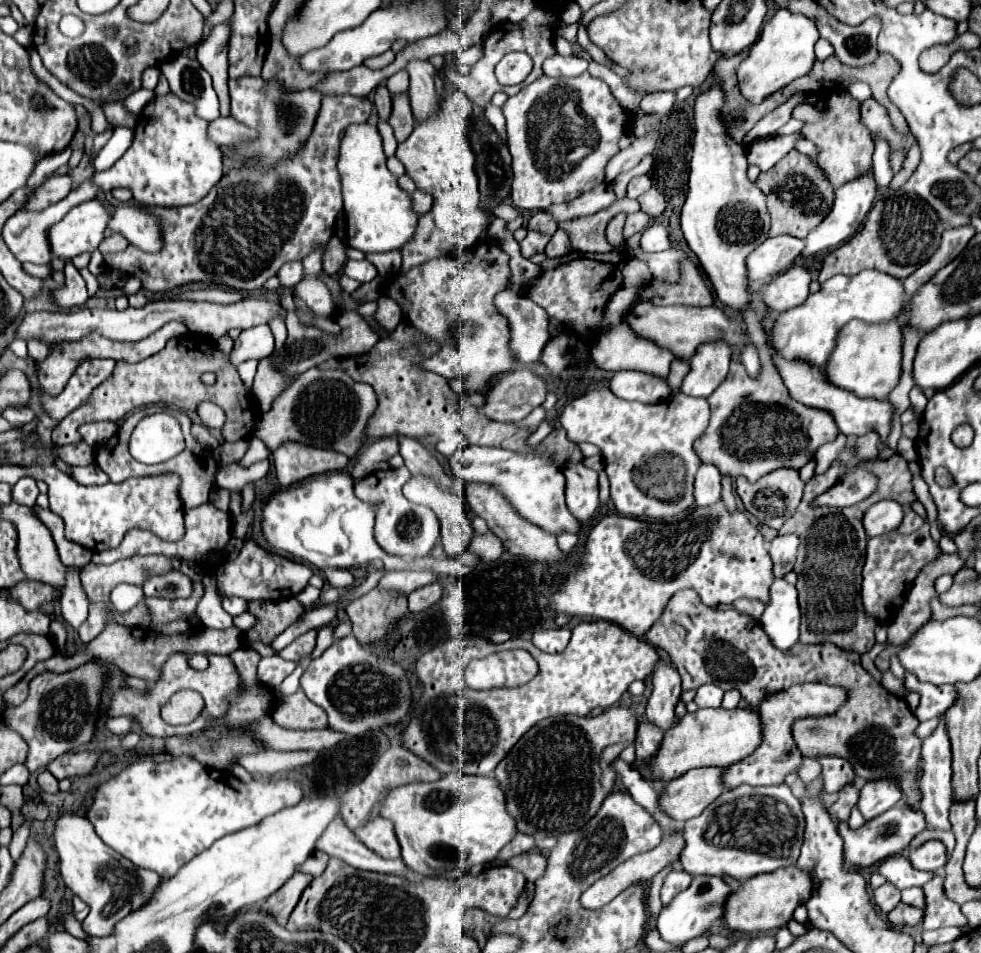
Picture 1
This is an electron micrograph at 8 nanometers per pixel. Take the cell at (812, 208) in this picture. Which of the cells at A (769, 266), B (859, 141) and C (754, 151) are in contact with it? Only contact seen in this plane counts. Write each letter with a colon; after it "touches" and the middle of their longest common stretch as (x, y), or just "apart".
A: touches (787, 234)
B: touches (825, 174)
C: touches (777, 162)

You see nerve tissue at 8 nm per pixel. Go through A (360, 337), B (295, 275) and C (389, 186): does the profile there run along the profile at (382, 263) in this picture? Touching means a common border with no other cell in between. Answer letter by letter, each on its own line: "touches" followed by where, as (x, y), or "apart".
A: apart
B: apart
C: touches (383, 251)

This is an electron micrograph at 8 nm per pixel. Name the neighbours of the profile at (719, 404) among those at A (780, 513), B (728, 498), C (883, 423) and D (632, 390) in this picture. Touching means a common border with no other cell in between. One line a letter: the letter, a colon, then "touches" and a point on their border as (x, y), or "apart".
A: touches (764, 475)
B: touches (728, 476)
C: touches (816, 408)
D: apart

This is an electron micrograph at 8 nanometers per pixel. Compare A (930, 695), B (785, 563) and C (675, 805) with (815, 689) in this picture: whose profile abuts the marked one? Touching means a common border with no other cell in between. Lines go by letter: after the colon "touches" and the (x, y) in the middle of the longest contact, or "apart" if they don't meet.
A: apart
B: apart
C: touches (721, 780)

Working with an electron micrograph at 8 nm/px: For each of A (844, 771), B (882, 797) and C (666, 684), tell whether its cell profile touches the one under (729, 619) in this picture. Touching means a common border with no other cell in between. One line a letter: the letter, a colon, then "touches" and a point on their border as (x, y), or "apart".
A: touches (842, 758)
B: touches (890, 777)
C: touches (676, 670)

